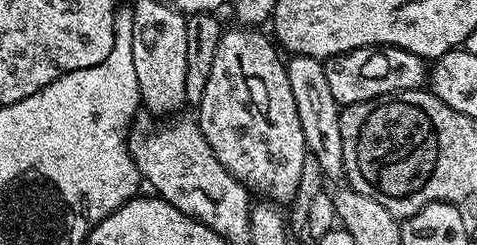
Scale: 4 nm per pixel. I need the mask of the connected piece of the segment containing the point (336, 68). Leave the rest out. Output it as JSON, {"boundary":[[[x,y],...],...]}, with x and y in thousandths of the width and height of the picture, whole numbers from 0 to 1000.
{"boundary":[[[784,188],[746,196],[679,249],[686,339],[702,416],[717,433],[751,424],[763,408],[790,408],[822,376],[849,376],[855,359],[883,359],[895,327],[895,261],[883,233],[843,196]]]}

